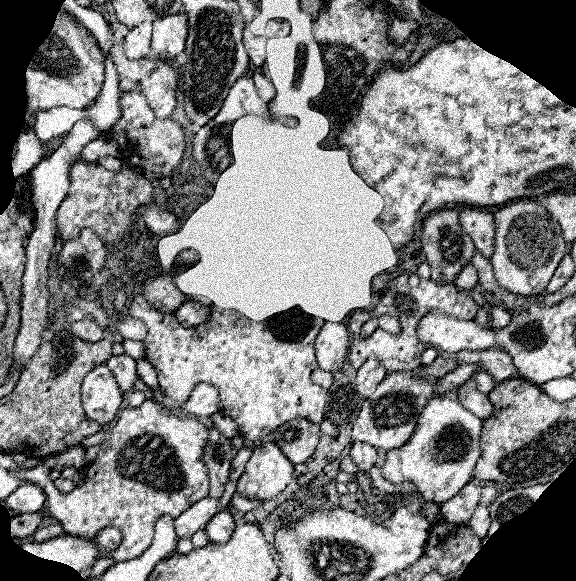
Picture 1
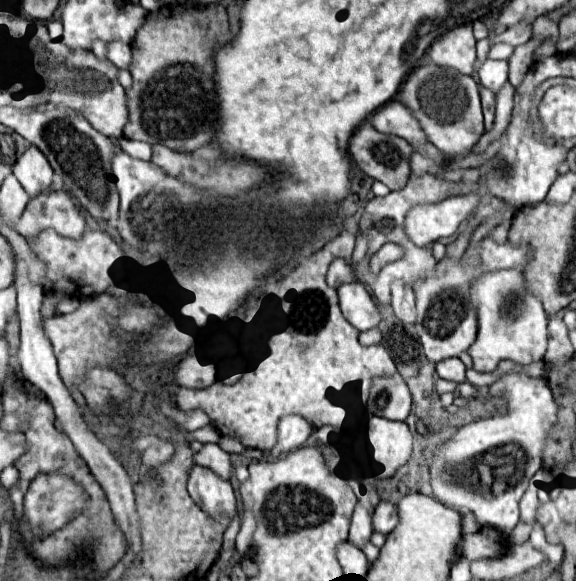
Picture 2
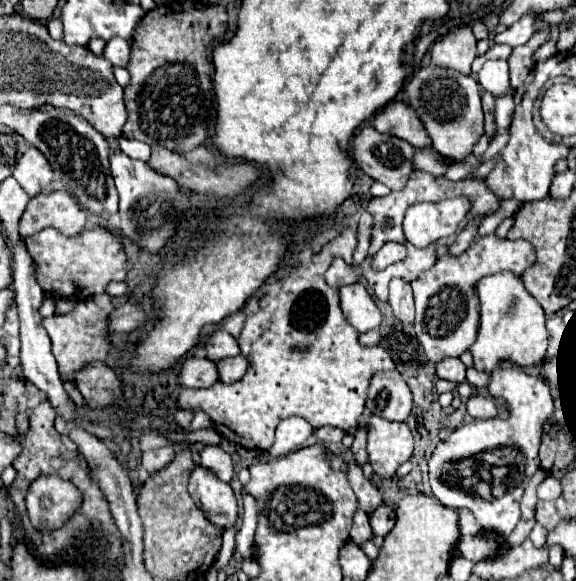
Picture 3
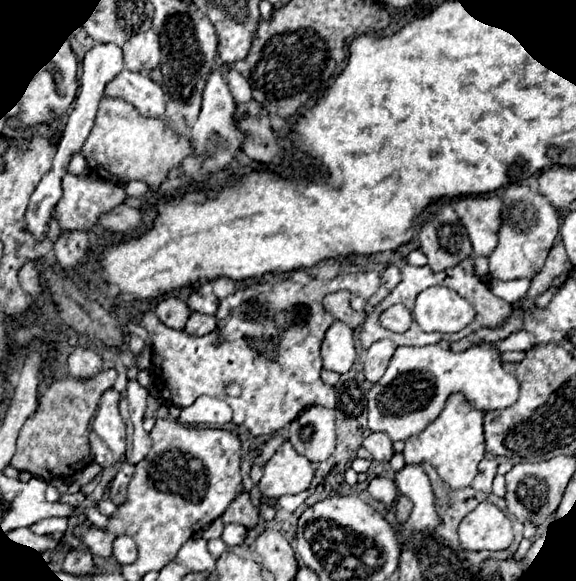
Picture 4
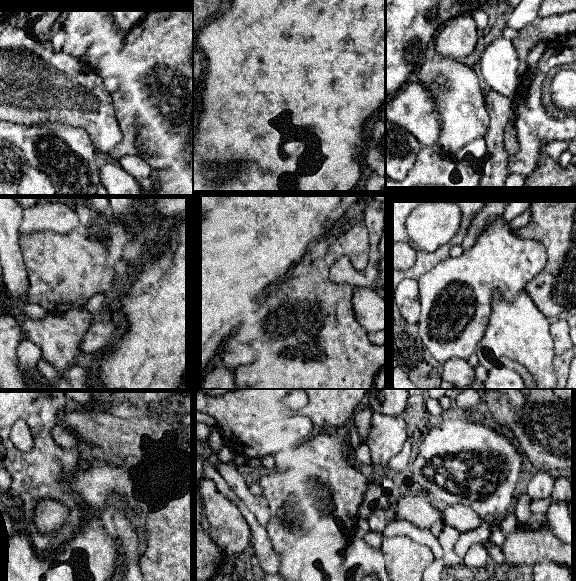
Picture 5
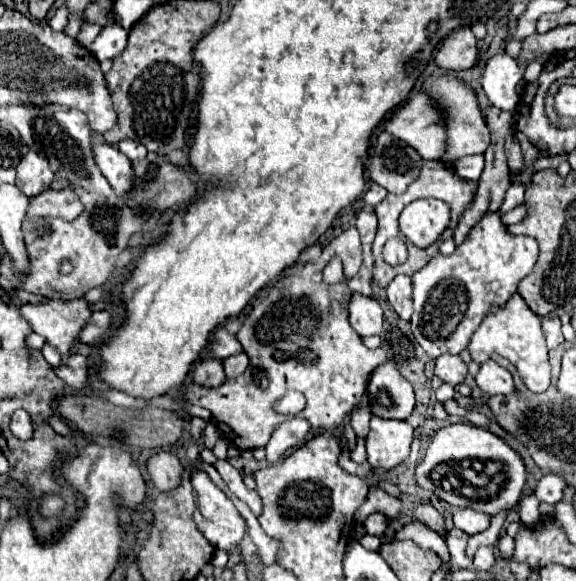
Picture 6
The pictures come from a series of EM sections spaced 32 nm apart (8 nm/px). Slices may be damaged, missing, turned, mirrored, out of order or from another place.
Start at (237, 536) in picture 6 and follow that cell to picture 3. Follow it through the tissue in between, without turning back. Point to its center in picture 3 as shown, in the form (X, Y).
(216, 500)

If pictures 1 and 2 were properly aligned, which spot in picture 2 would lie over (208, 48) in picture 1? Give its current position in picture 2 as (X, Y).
(72, 155)

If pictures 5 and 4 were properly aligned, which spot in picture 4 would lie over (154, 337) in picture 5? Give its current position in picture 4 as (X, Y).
(161, 248)

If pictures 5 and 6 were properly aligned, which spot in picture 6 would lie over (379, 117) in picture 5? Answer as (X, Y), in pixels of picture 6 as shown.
(380, 127)

